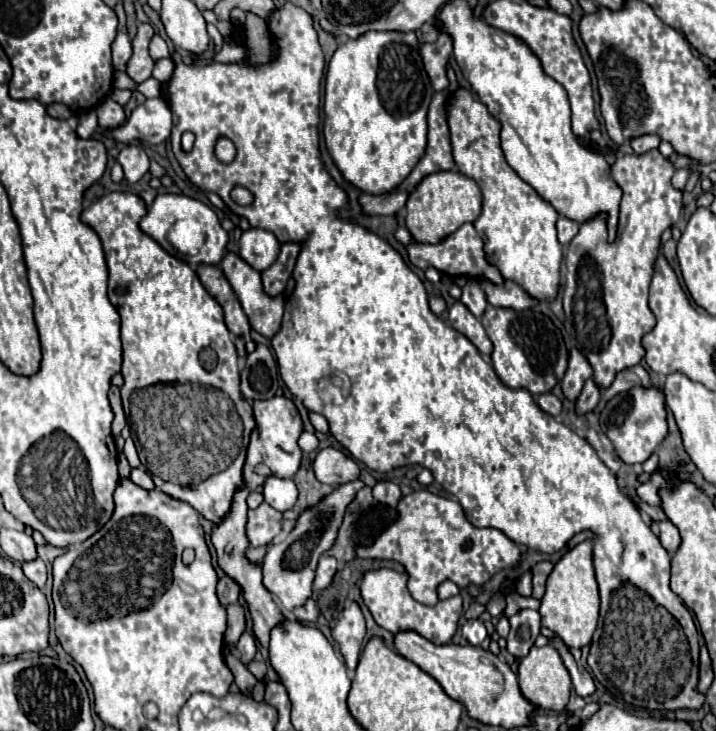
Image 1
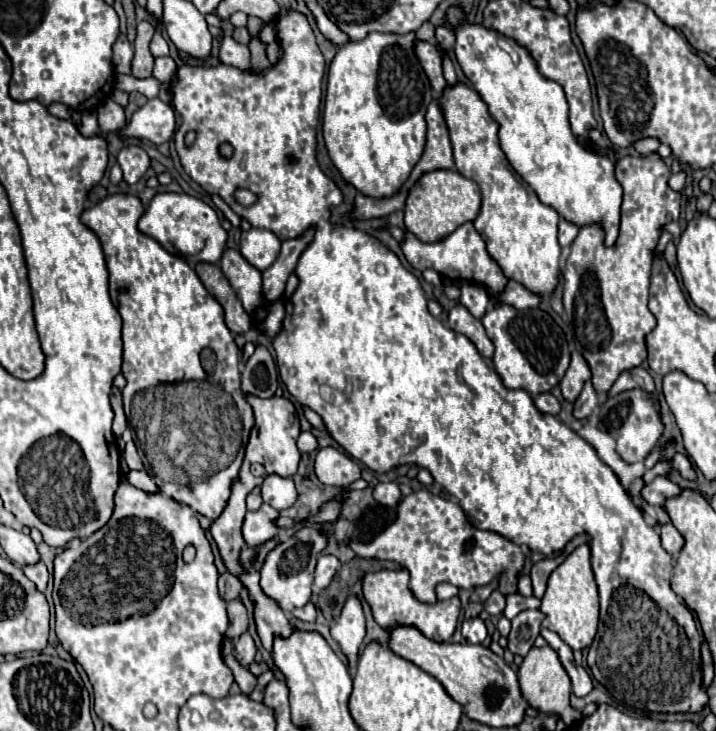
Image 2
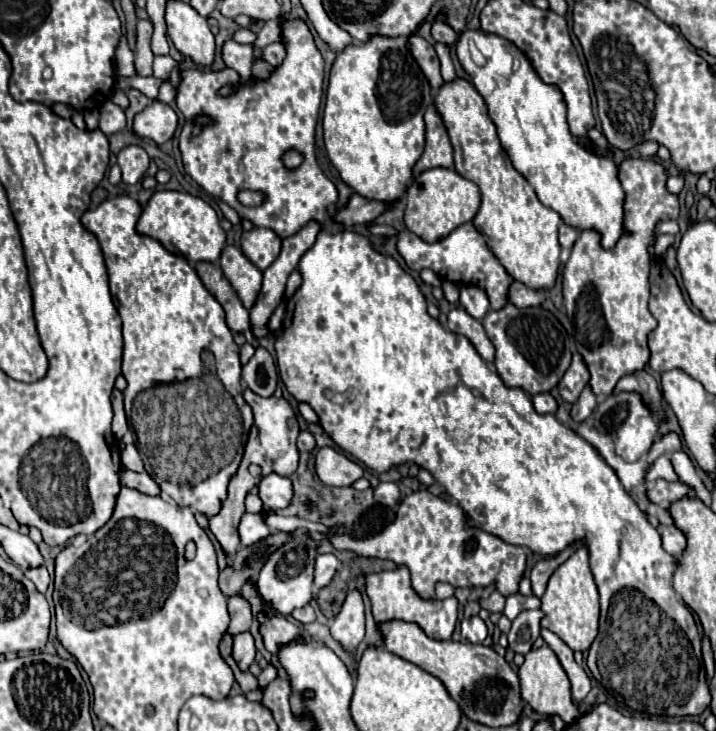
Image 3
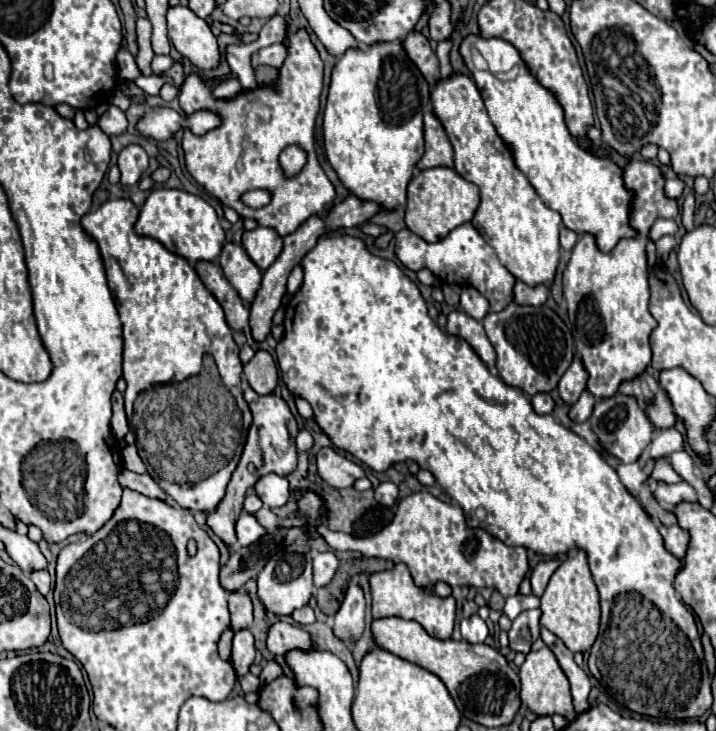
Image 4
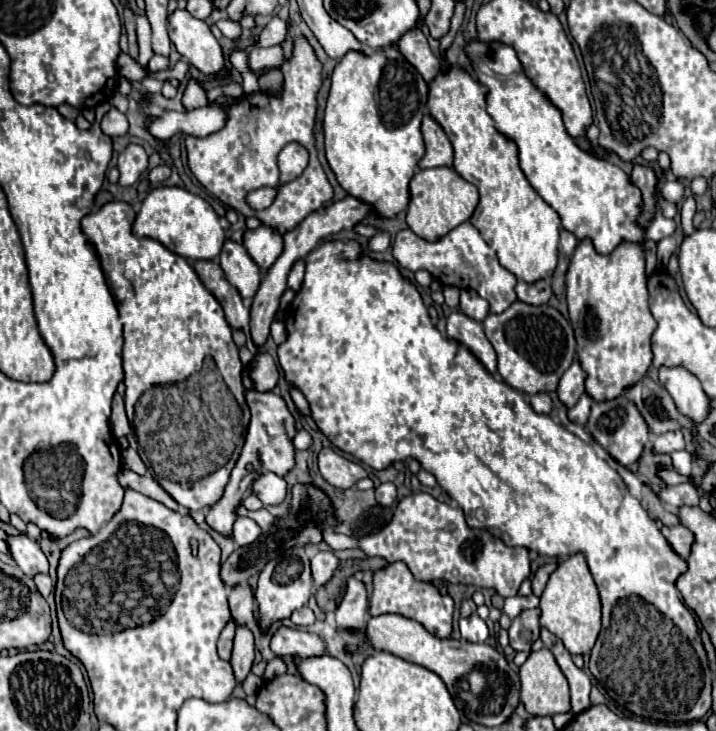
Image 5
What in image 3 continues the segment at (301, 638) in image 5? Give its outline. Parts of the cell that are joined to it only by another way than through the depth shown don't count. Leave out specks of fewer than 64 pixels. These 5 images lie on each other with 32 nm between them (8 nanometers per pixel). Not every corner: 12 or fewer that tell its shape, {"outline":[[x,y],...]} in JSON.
{"outline":[[262,598],[260,634],[270,654],[304,632]]}

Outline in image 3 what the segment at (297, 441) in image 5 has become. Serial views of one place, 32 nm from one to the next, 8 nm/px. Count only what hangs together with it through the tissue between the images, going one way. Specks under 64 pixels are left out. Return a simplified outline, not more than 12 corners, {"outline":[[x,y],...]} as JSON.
{"outline":[[302,430],[296,442],[299,452],[316,446],[314,436]]}

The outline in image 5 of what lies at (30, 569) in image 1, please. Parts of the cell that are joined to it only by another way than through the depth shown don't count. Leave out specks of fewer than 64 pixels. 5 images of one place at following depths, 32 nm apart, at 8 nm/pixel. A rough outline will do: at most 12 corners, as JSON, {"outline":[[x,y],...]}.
{"outline":[[34,574],[38,592],[48,596],[52,592],[52,580],[48,574]]}

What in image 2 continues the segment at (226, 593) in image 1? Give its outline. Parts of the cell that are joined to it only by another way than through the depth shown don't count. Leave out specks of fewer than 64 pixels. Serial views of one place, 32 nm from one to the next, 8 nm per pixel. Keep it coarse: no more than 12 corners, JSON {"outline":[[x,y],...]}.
{"outline":[[230,572],[218,578],[218,592],[226,602],[236,600],[242,582]]}

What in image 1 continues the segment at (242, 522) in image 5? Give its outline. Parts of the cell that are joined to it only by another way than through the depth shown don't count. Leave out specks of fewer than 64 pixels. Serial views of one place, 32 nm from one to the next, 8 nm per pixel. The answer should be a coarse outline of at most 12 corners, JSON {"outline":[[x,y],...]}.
{"outline":[[266,502],[248,512],[252,546],[266,546],[282,532],[282,512]]}

